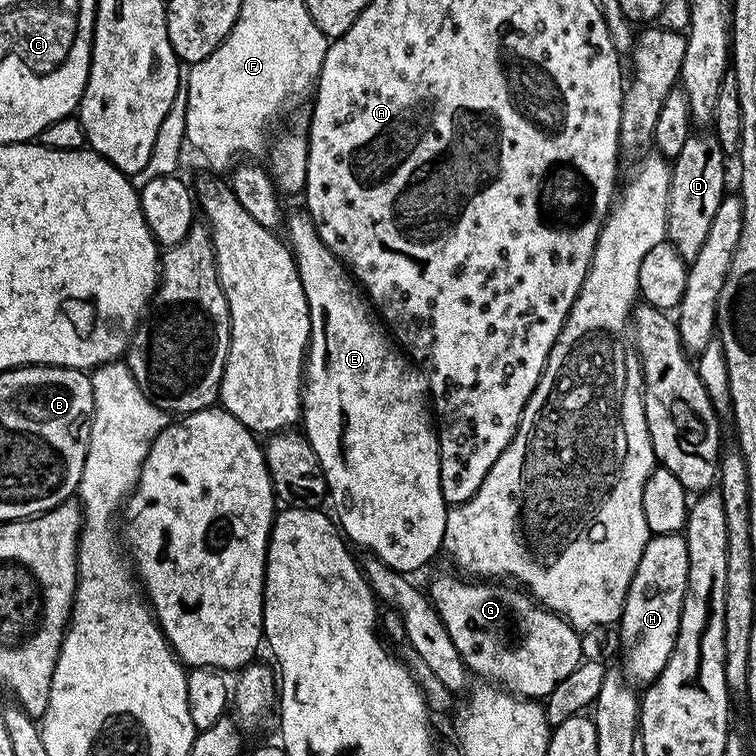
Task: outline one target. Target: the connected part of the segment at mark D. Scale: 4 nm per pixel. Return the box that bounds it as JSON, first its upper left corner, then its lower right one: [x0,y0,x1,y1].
[666,134,726,261]

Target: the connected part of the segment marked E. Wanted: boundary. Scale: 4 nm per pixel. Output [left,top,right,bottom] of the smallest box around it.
[284,210,449,574]

